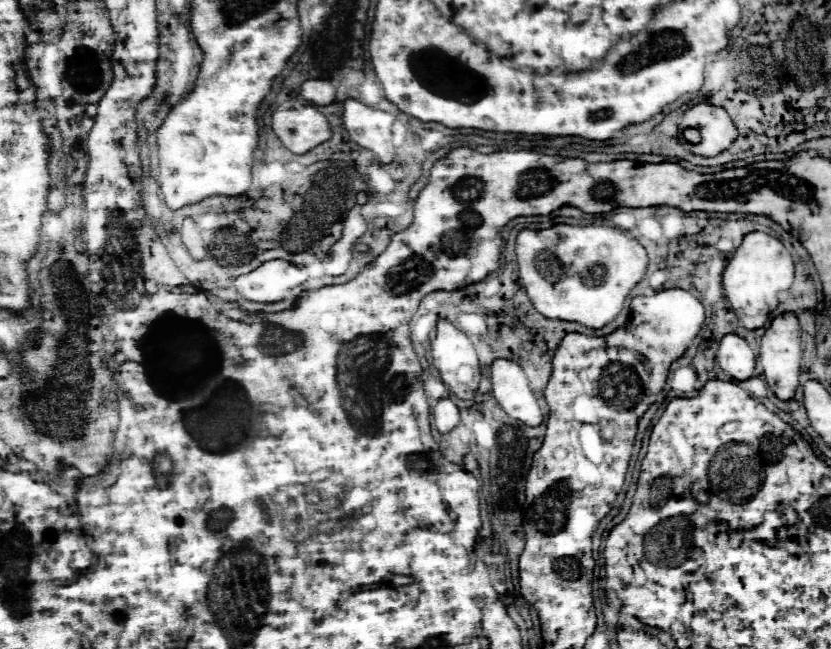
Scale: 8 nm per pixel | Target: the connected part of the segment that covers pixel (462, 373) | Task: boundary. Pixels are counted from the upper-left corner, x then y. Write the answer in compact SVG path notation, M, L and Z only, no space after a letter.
M440 320L438 322L438 334L432 340L432 358L434 368L440 372L442 380L448 384L448 388L462 400L474 398L474 392L478 390L480 384L480 362L476 356L474 346L470 344L468 336L460 332L452 322Z

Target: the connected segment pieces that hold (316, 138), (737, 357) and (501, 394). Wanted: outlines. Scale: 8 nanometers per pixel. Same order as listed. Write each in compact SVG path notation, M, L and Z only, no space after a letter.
M310 104L302 110L276 110L272 116L272 130L294 154L306 154L332 138L328 118Z
M726 334L720 340L718 362L734 380L748 380L754 372L754 352L738 334Z
M506 358L494 360L490 368L490 380L492 392L508 416L528 426L538 426L542 422L542 412L538 408L536 396L530 390L526 374L518 362Z

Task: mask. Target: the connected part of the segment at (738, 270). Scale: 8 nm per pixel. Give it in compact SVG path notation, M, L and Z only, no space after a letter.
M750 232L744 236L738 250L732 254L724 268L724 292L728 302L732 304L738 320L746 330L762 328L768 320L768 314L778 306L778 292L788 290L794 280L794 262L786 246L766 234L766 232Z

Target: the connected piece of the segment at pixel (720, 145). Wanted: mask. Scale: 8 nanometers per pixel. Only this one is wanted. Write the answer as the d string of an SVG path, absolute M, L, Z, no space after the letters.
M700 102L682 114L680 130L686 130L686 128L702 130L700 144L690 144L680 136L684 148L698 156L716 156L728 150L732 142L738 138L738 128L728 116L728 112L708 102Z

